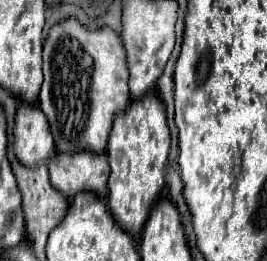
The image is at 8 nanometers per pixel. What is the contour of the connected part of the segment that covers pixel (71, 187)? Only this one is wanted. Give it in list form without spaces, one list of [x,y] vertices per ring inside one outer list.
[[[57,152],[49,158],[49,180],[53,188],[73,198],[81,190],[91,190],[101,194],[107,186],[109,162],[107,154],[97,152]]]

